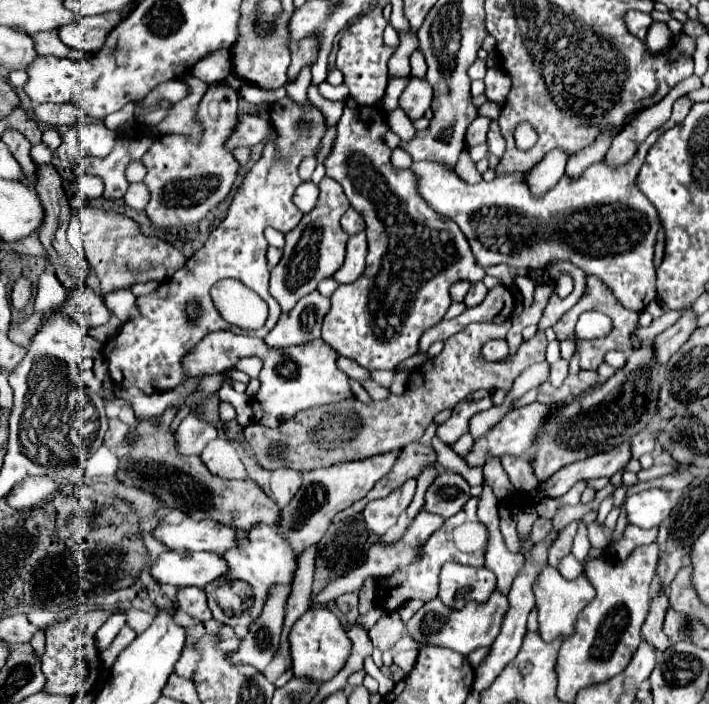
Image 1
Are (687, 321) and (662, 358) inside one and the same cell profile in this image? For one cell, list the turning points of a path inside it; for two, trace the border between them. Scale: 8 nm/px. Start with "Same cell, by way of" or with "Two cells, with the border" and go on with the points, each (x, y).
Same cell, by way of (679, 338)

